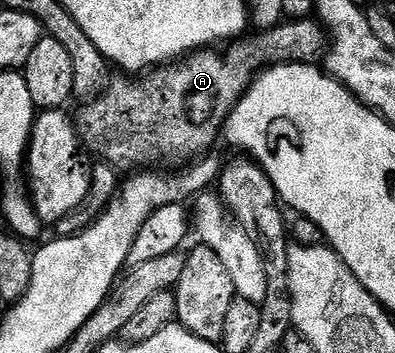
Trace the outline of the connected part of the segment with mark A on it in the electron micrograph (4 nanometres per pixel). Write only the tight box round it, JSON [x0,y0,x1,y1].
[75,18,331,170]

